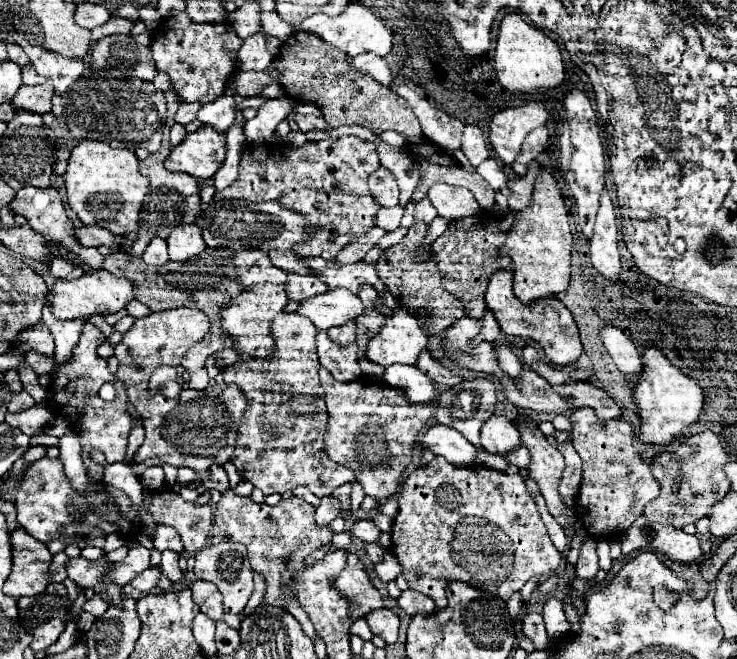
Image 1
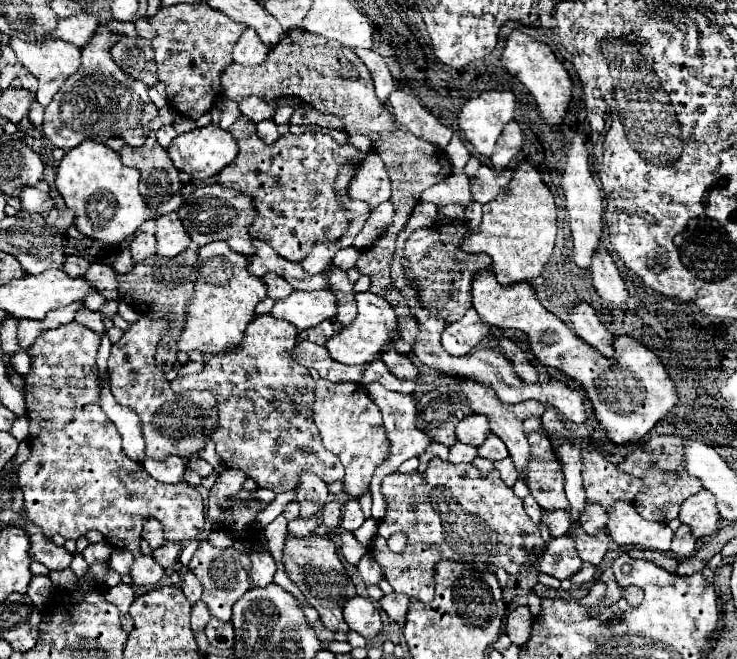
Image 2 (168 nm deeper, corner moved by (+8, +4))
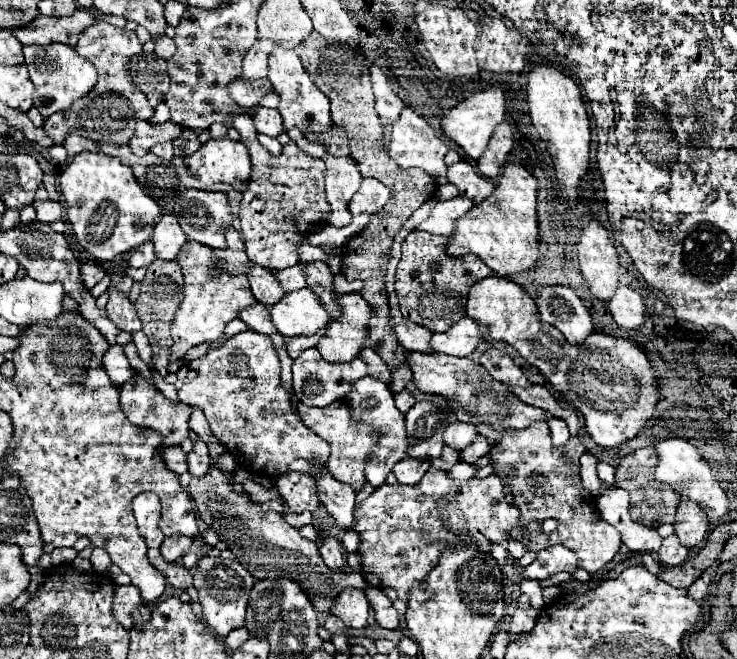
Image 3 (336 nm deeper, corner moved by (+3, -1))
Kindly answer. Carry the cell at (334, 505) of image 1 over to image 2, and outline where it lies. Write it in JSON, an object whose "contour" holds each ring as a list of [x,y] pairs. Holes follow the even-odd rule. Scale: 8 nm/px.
{"contour":[[[307,471],[301,473],[301,481],[295,487],[295,501],[299,503],[303,519],[309,519],[317,511],[321,511],[327,503],[327,497],[327,483],[323,483],[317,475],[311,475]]]}

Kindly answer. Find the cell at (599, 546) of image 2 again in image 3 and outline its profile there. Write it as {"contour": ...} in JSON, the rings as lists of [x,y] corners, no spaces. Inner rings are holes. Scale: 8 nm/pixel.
{"contour":[[[542,420],[542,422],[534,422],[526,430],[506,432],[506,436],[494,444],[494,452],[490,454],[490,460],[496,466],[496,474],[500,478],[510,476],[514,504],[522,512],[522,528],[518,528],[518,532],[514,532],[512,538],[516,540],[526,538],[524,526],[530,520],[542,522],[546,518],[556,518],[558,528],[550,536],[538,530],[532,536],[528,536],[524,544],[528,544],[528,548],[534,552],[540,552],[554,544],[562,544],[572,552],[576,552],[580,568],[584,568],[590,574],[596,574],[616,556],[616,552],[622,546],[622,540],[618,536],[618,530],[606,524],[598,516],[598,510],[594,508],[596,498],[584,490],[580,474],[572,470],[562,458],[562,454],[568,454],[574,458],[574,462],[579,462],[580,456],[586,451],[586,447],[577,436],[573,436],[562,450],[552,448],[548,422]]]}

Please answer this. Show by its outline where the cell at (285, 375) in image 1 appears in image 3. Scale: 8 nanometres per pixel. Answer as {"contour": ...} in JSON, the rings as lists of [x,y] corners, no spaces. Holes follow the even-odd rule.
{"contour":[[[246,330],[210,348],[200,358],[196,376],[178,390],[178,398],[204,412],[214,436],[252,476],[278,480],[298,458],[318,464],[330,458],[330,444],[298,418],[294,400],[280,380],[278,352],[268,334]]]}

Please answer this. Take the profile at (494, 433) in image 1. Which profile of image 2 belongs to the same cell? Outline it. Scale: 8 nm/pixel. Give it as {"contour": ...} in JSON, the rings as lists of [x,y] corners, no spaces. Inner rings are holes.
{"contour":[[[467,415],[461,423],[457,423],[455,427],[455,435],[461,443],[467,445],[481,445],[485,441],[485,437],[491,433],[489,429],[489,421],[485,419],[485,415]]]}

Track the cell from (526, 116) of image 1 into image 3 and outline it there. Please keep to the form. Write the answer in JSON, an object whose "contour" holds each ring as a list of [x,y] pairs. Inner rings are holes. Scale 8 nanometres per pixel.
{"contour":[[[488,88],[484,92],[472,94],[470,98],[460,102],[458,106],[454,106],[442,118],[442,130],[450,140],[454,140],[456,144],[462,146],[466,156],[470,156],[472,160],[478,160],[484,154],[484,150],[492,138],[494,128],[498,124],[502,124],[504,118],[506,118],[506,96],[504,96],[504,92],[500,88]]]}

